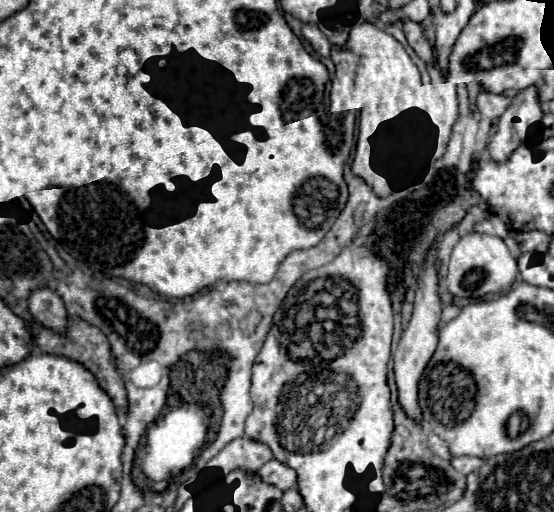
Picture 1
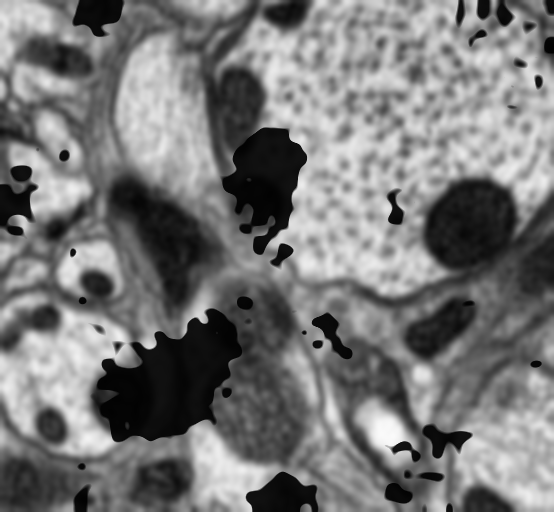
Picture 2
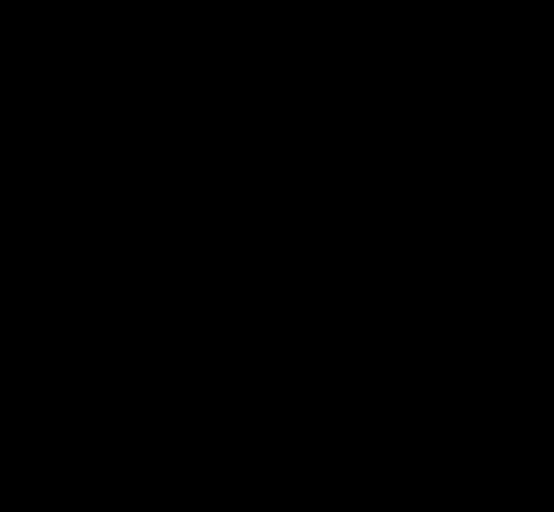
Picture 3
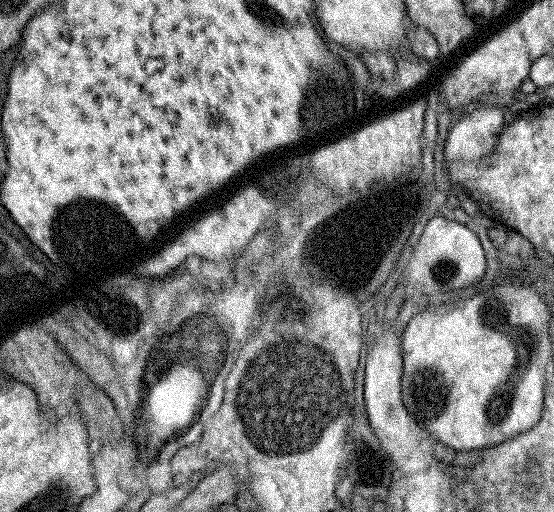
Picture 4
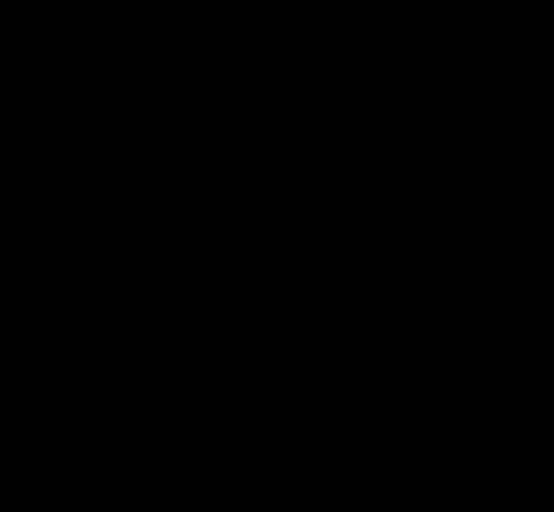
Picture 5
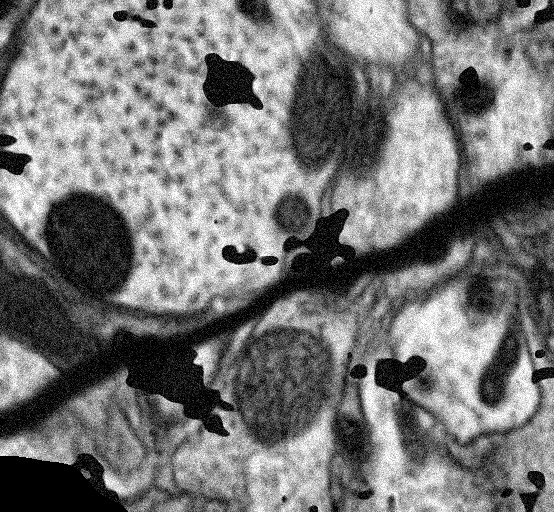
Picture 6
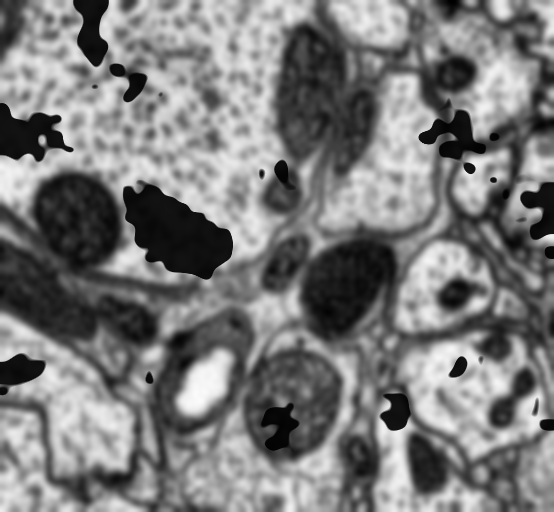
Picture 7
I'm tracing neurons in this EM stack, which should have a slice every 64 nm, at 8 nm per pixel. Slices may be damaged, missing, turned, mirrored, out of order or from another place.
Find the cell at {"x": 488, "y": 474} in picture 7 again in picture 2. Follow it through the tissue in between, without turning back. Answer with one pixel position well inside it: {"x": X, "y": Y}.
{"x": 120, "y": 455}

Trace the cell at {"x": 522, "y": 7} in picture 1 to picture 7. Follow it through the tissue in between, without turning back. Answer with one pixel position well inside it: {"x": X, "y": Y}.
{"x": 489, "y": 86}

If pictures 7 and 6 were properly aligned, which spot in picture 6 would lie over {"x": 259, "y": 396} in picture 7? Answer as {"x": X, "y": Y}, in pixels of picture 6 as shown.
{"x": 249, "y": 375}

